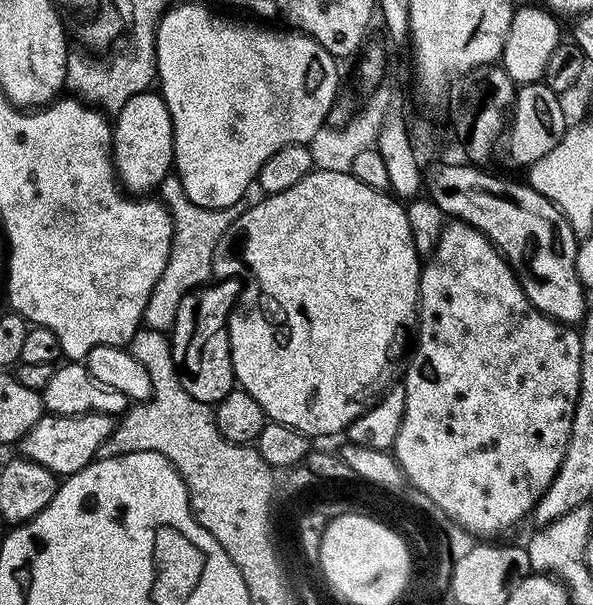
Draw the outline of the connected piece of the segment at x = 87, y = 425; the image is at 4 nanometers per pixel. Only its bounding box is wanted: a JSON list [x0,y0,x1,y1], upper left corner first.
[18,412,113,478]

